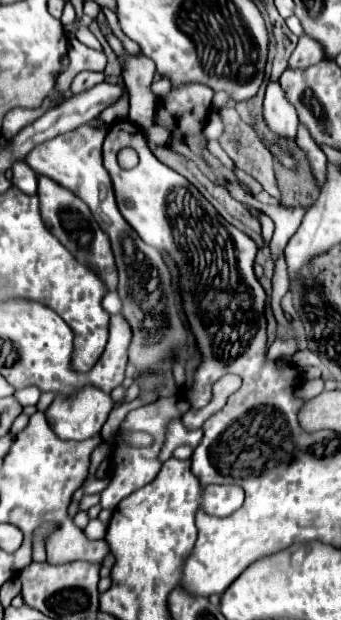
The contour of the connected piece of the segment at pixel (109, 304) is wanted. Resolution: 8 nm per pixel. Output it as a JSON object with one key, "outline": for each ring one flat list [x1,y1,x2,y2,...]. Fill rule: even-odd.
{"outline":[[107,292,107,294,105,294,105,298,103,298,103,308,105,308,109,314,119,312,121,304,119,304,119,296,117,296,117,292]]}

